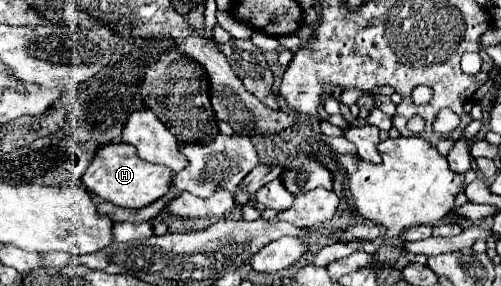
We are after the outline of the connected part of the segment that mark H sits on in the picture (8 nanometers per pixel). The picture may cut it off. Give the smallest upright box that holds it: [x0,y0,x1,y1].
[83,142,171,208]

